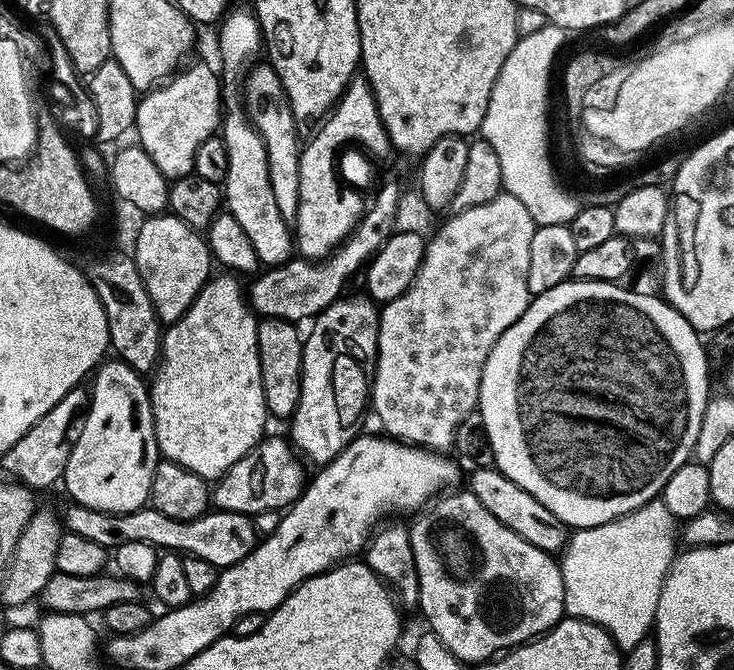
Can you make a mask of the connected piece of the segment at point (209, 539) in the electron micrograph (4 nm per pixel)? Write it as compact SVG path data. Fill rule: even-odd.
M77 504L64 513L65 529L73 536L86 538L103 548L115 550L130 542L146 542L157 550L181 554L190 554L214 567L216 570L232 568L242 562L260 544L260 535L255 521L246 515L222 512L209 512L189 523L166 517L160 511L147 508L128 515L108 515L105 512L92 511Z

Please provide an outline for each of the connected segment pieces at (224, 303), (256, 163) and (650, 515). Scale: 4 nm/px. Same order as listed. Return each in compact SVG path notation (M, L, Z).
M222 275L209 280L192 309L165 331L160 363L150 380L161 457L209 482L218 482L234 465L242 462L242 458L265 439L264 427L270 423L258 350L260 320L250 307L245 285L243 288L235 275Z
M243 107L232 108L229 112L227 109L222 120L222 139L228 151L227 211L246 230L261 265L269 269L281 267L293 259L294 232L278 211L278 202L270 186L270 166L264 139L256 132Z
M663 499L654 500L630 516L606 526L579 529L570 539L560 565L565 584L565 608L571 619L586 620L606 629L622 652L646 640L656 623L657 606L672 566L678 558L678 521Z

